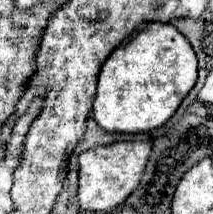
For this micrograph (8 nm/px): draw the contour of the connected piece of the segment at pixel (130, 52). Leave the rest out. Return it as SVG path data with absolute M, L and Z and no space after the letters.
M147 23L143 31L123 41L105 61L99 73L97 95L93 101L95 121L109 133L145 133L171 119L181 101L197 81L197 57L191 43L171 23Z

